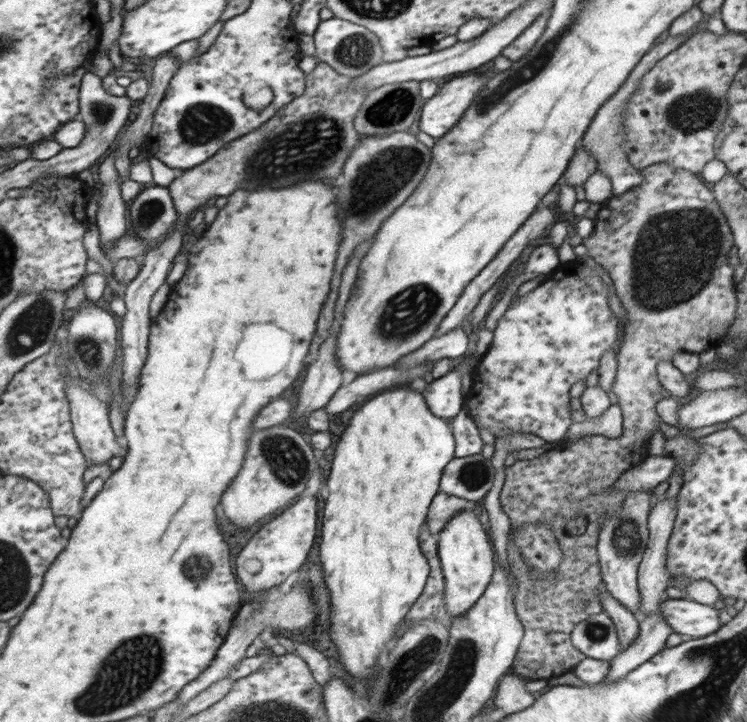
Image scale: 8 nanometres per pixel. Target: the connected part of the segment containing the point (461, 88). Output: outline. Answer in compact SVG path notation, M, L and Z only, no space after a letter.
M462 76L447 81L435 96L425 101L420 115L420 130L434 139L450 132L486 82L486 76Z

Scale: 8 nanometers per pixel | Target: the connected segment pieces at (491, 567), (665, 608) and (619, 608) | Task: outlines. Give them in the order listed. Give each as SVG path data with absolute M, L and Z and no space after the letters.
M460 511L438 534L437 551L445 578L444 607L454 618L474 606L486 590L496 567L489 535L478 517L478 511Z
M687 598L668 599L662 601L659 608L661 608L664 620L672 628L673 632L677 632L680 635L690 635L694 639L714 634L723 624L720 618L720 610L714 608L713 605L700 604L695 600L688 600Z
M601 584L600 604L603 611L613 620L617 628L620 650L629 648L633 640L638 637L639 620L624 605L621 605Z

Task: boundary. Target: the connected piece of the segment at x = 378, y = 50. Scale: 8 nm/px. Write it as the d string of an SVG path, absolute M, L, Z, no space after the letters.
M336 17L321 20L313 37L318 58L344 76L360 76L383 62L383 48L379 36L359 24Z

